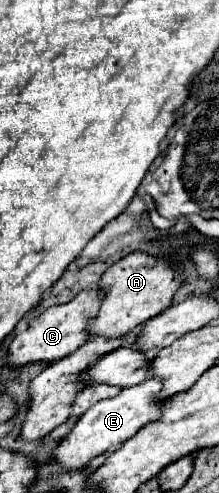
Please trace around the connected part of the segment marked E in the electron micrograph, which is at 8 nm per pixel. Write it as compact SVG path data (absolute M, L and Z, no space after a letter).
M147 378L145 382L123 388L117 396L99 402L91 410L87 410L81 420L71 428L67 438L57 446L57 464L59 466L81 466L109 450L119 448L125 440L137 434L149 422L155 422L161 416L161 408L167 398L159 396L163 390L163 382L159 378Z

